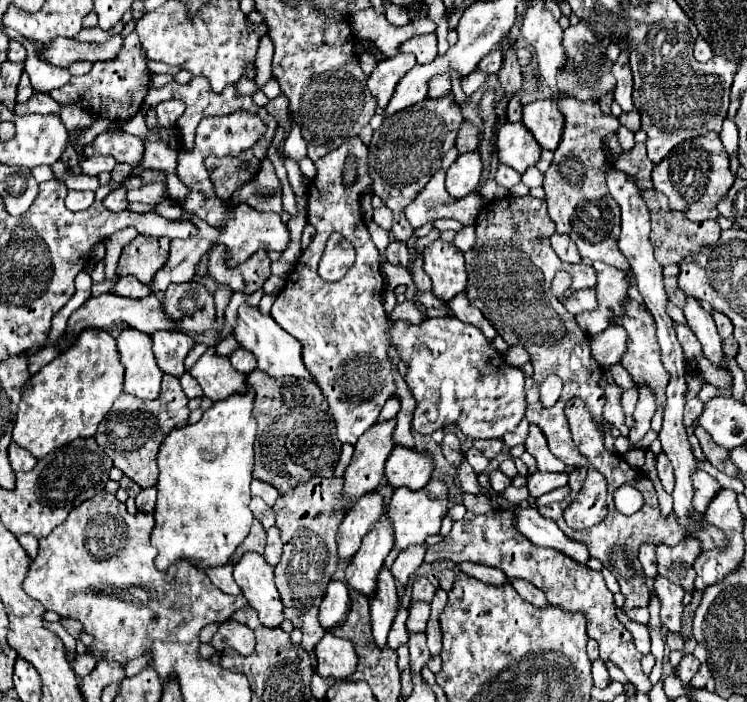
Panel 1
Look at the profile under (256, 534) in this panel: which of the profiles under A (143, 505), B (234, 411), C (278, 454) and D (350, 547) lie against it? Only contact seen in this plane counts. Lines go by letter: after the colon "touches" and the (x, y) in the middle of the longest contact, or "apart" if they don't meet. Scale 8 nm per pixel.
A: apart
B: touches (242, 542)
C: apart
D: apart

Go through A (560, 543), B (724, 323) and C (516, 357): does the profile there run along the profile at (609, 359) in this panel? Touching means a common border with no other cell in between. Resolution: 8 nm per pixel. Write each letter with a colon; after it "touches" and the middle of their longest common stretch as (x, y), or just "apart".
A: apart
B: apart
C: apart

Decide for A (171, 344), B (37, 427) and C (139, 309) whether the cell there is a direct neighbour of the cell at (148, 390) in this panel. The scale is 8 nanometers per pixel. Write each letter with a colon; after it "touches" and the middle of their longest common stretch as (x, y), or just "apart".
A: touches (154, 356)
B: touches (121, 364)
C: touches (138, 329)

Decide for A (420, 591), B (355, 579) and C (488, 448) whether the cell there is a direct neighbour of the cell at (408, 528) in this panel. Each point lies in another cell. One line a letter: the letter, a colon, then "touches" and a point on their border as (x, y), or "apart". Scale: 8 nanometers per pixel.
A: apart
B: touches (391, 527)
C: apart

